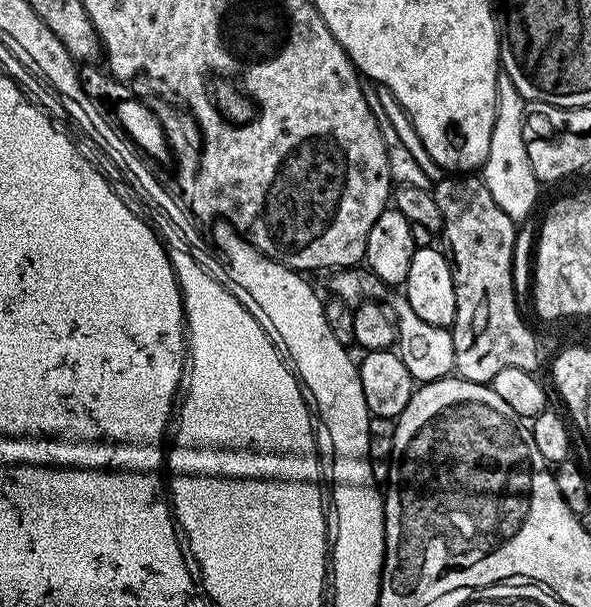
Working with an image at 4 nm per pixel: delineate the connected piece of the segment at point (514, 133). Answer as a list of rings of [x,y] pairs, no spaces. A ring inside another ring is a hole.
[[[501,73],[496,79],[496,119],[494,120],[494,132],[490,136],[490,156],[482,167],[482,177],[486,188],[490,188],[490,196],[494,196],[494,204],[506,212],[513,220],[521,220],[536,206],[536,197],[542,190],[541,183],[534,176],[534,168],[530,168],[530,156],[526,156],[526,140],[524,139],[524,111],[526,99],[514,88],[510,76]]]

